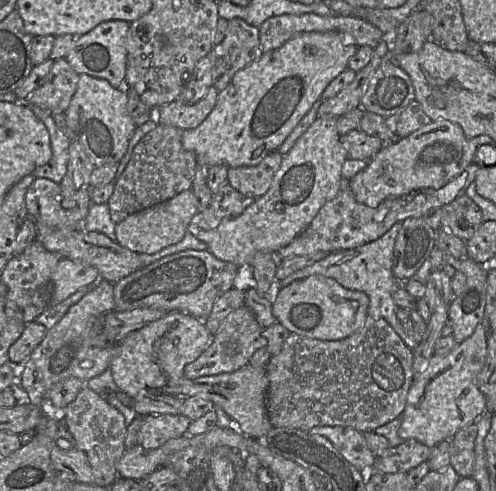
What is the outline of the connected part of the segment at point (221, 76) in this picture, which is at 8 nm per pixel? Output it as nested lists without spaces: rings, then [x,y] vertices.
[[[241,18],[229,21],[225,38],[214,45],[213,85],[220,92],[241,69],[258,60],[262,54],[259,28]]]

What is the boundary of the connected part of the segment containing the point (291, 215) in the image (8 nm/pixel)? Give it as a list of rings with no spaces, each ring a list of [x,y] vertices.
[[[338,117],[317,118],[298,138],[282,163],[267,192],[256,198],[236,218],[224,218],[212,230],[200,230],[190,224],[190,230],[208,246],[216,258],[233,263],[252,277],[251,263],[257,252],[275,253],[303,232],[321,207],[335,198],[342,188],[342,167],[347,151],[337,130]]]

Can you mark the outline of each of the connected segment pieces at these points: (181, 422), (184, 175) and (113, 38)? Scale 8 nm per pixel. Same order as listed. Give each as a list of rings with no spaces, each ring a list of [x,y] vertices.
[[[154,414],[143,417],[138,444],[145,449],[156,449],[171,439],[183,436],[191,424],[187,416]]]
[[[158,124],[134,147],[125,170],[115,183],[107,204],[111,220],[119,224],[128,216],[152,207],[192,188],[197,167],[196,155],[182,146],[183,130]]]
[[[124,20],[102,22],[76,37],[65,59],[78,74],[107,80],[113,88],[123,88],[126,75],[127,35],[130,23]]]

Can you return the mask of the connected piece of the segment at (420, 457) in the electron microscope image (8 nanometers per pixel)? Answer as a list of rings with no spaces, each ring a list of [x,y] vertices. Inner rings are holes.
[[[404,440],[402,444],[397,447],[390,447],[380,457],[376,457],[372,470],[380,473],[408,473],[411,469],[415,468],[422,462],[428,461],[432,448],[414,440]]]

